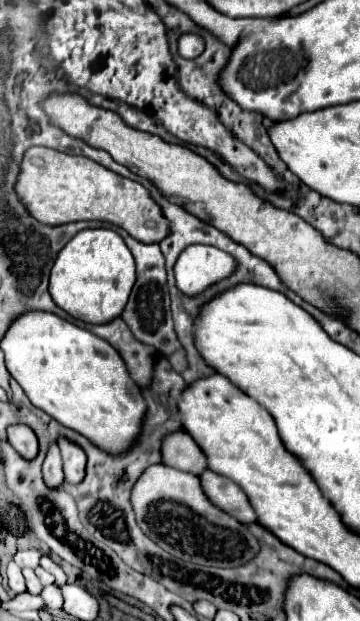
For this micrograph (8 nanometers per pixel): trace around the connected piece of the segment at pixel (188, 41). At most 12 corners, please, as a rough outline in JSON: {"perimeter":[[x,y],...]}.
{"perimeter":[[182,35],[178,53],[194,59],[204,51],[198,35]]}

